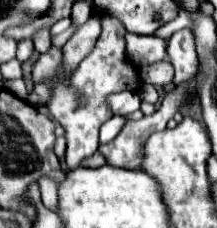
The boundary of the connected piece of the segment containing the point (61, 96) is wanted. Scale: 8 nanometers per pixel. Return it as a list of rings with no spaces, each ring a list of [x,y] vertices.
[[[100,16],[102,20],[102,34],[94,46],[94,50],[80,62],[76,72],[68,78],[66,84],[56,86],[54,98],[48,102],[50,114],[54,120],[66,130],[66,166],[68,170],[74,170],[82,164],[84,158],[92,156],[98,150],[98,130],[100,126],[112,118],[112,112],[106,106],[106,96],[112,92],[122,92],[122,90],[136,90],[140,80],[138,80],[138,70],[126,62],[126,52],[124,52],[124,34],[126,28],[118,18],[112,16]]]

